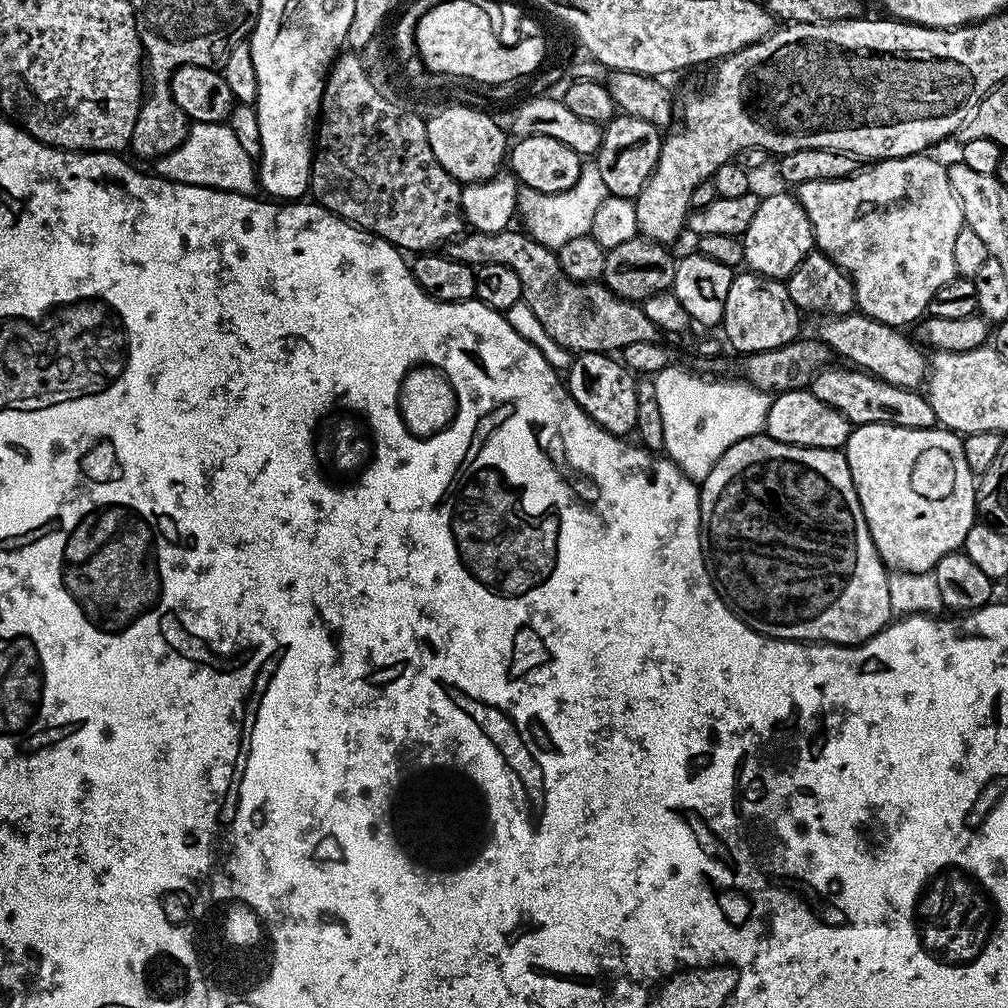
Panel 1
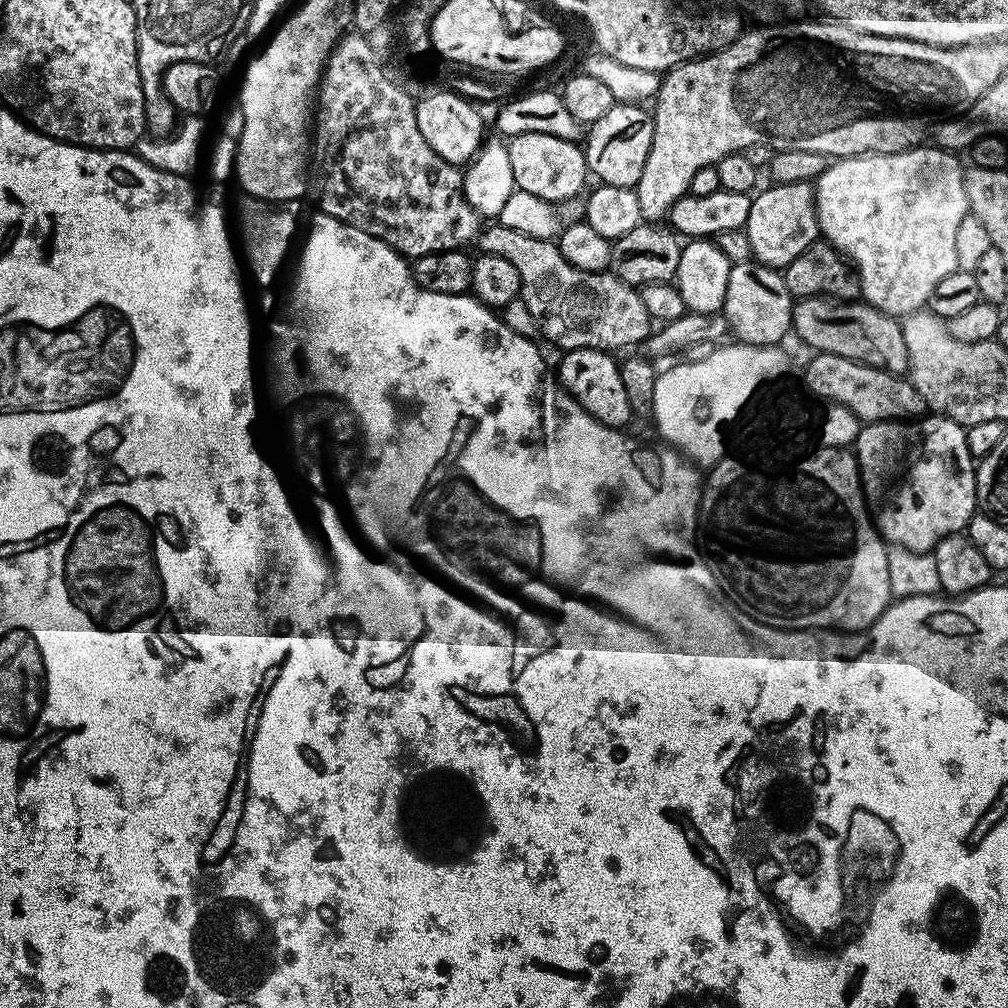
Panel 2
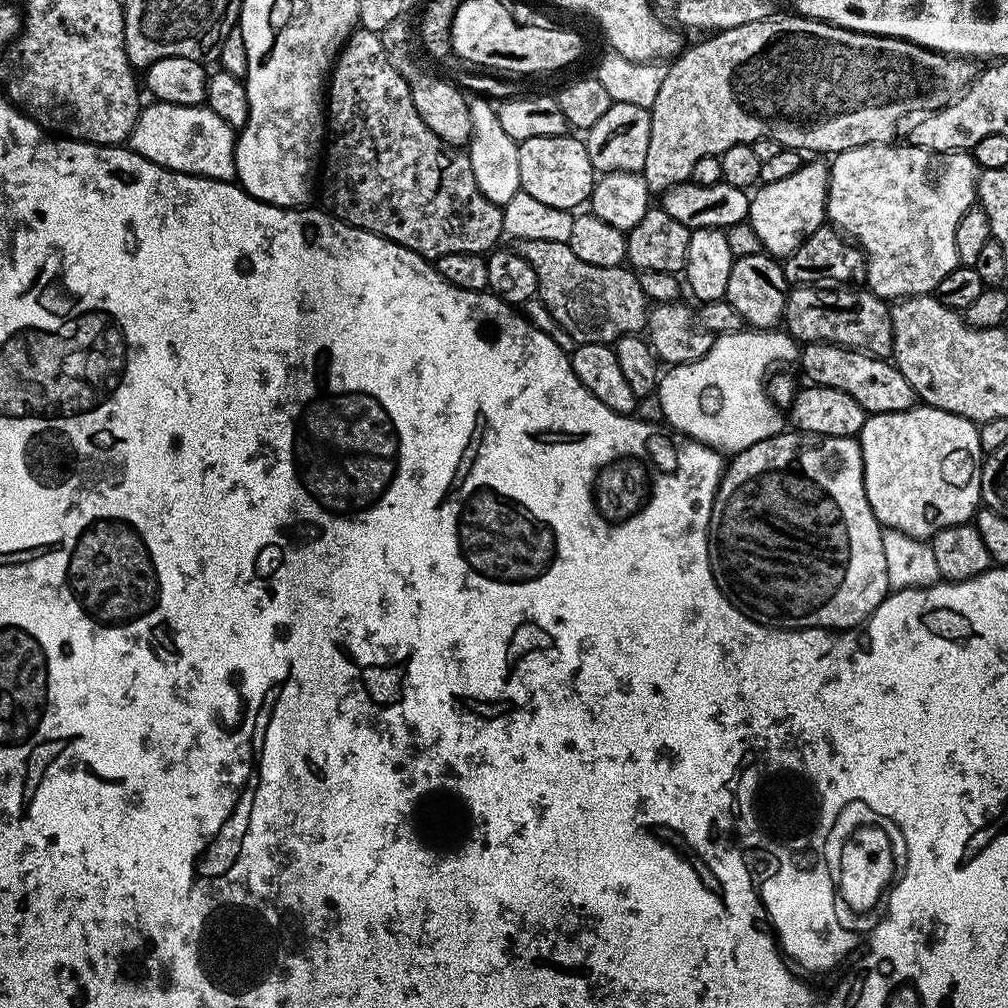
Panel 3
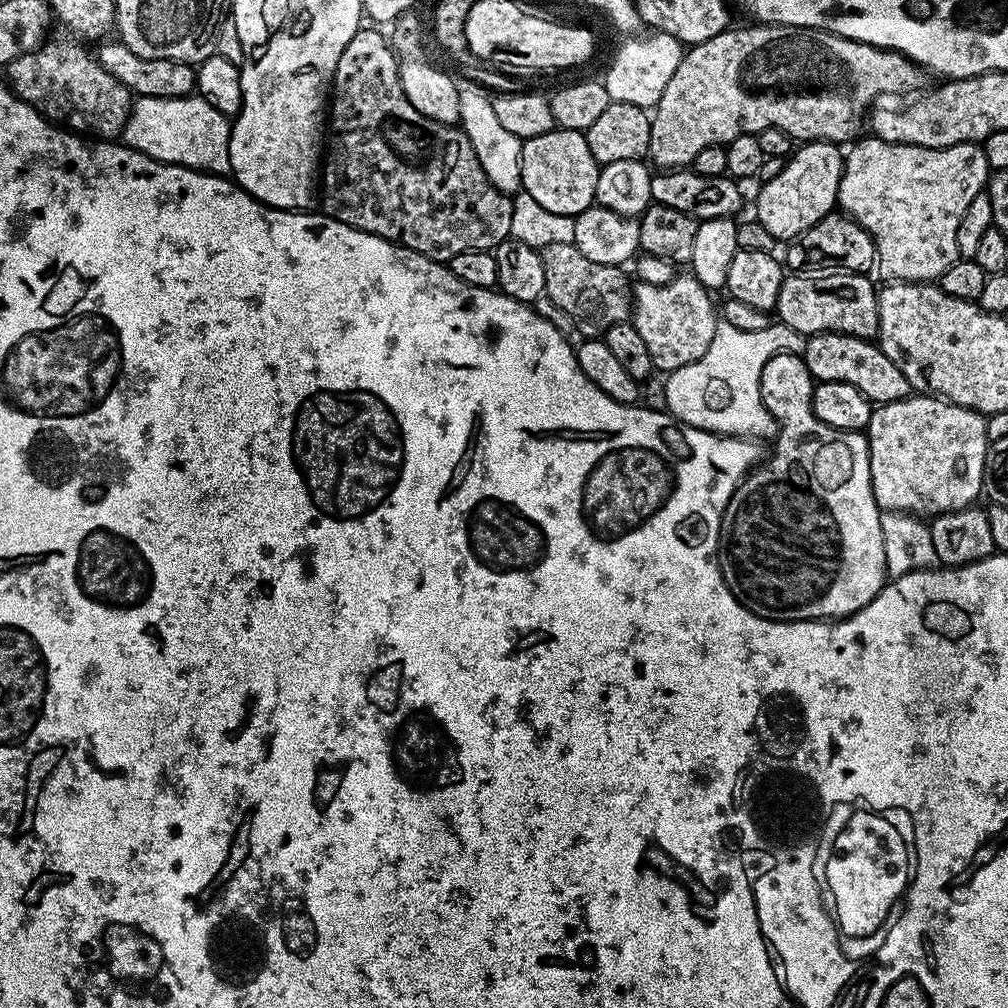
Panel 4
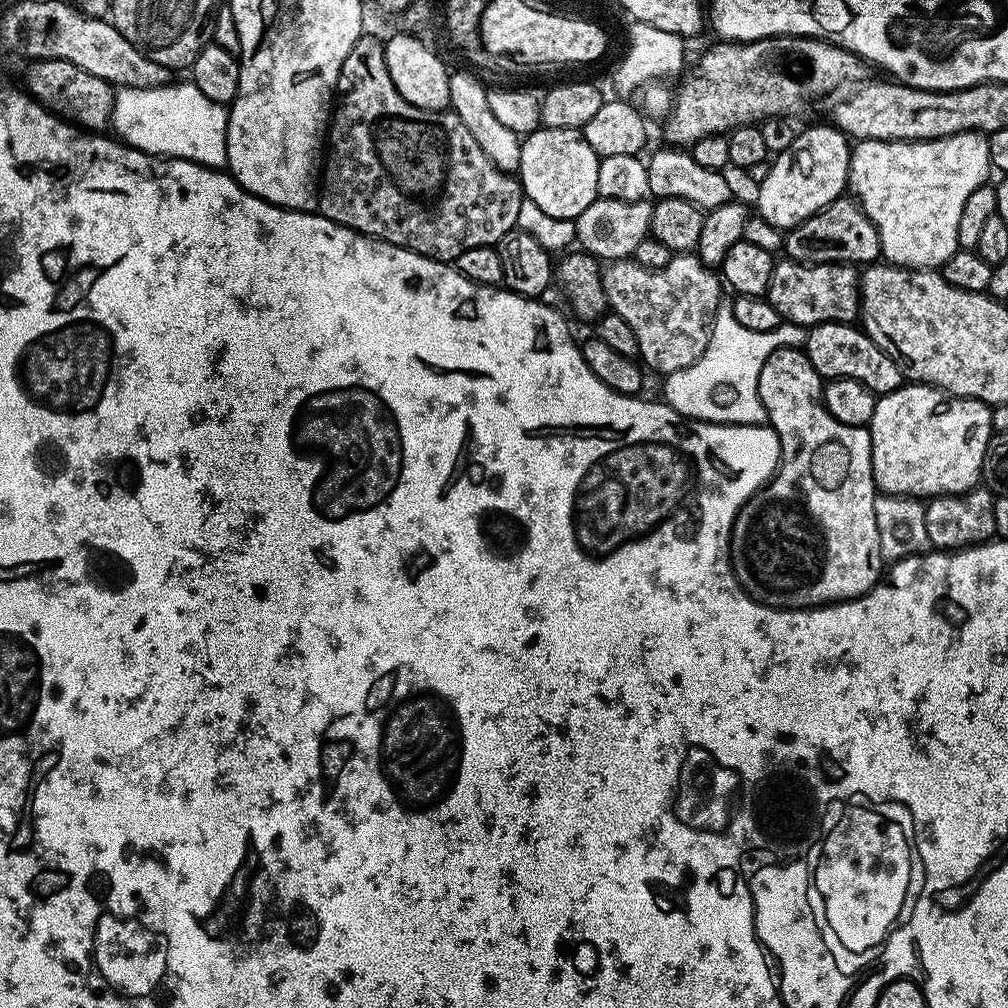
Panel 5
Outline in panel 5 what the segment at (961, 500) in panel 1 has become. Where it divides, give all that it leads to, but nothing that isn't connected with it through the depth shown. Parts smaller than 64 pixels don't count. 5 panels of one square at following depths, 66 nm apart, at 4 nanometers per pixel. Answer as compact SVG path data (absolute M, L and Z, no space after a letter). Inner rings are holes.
M905 383L904 387L894 390L890 394L879 397L874 406L872 423L870 425L872 434L872 476L876 479L876 487L881 493L889 496L914 496L917 498L931 498L934 496L956 496L959 492L969 492L977 487L982 480L982 469L984 466L984 455L986 446L992 439L992 408L983 404L980 400L971 400L961 396L950 396L940 388L934 388L931 384Z

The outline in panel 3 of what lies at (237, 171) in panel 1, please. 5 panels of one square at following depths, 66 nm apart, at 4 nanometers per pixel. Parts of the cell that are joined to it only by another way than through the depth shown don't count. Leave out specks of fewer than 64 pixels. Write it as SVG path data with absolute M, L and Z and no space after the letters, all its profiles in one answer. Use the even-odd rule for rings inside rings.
M152 102L141 107L140 117L136 120L134 130L126 141L127 147L137 152L142 158L154 162L163 168L181 172L187 176L204 176L207 180L236 180L236 142L237 137L218 114L214 114L207 106L178 106Z

